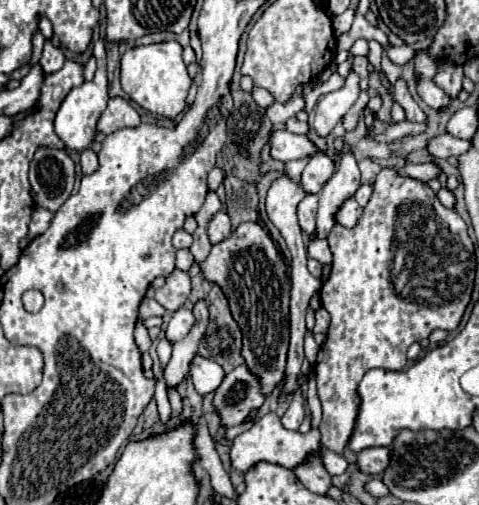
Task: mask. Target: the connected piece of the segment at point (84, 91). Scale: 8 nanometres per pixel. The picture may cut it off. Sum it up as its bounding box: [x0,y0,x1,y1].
[54,39,110,150]

